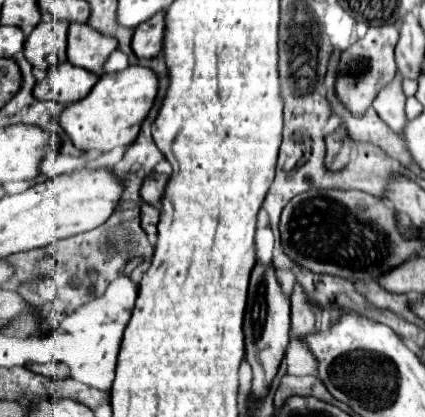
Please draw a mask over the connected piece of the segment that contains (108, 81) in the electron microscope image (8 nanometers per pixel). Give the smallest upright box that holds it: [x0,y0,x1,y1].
[59,66,159,152]

